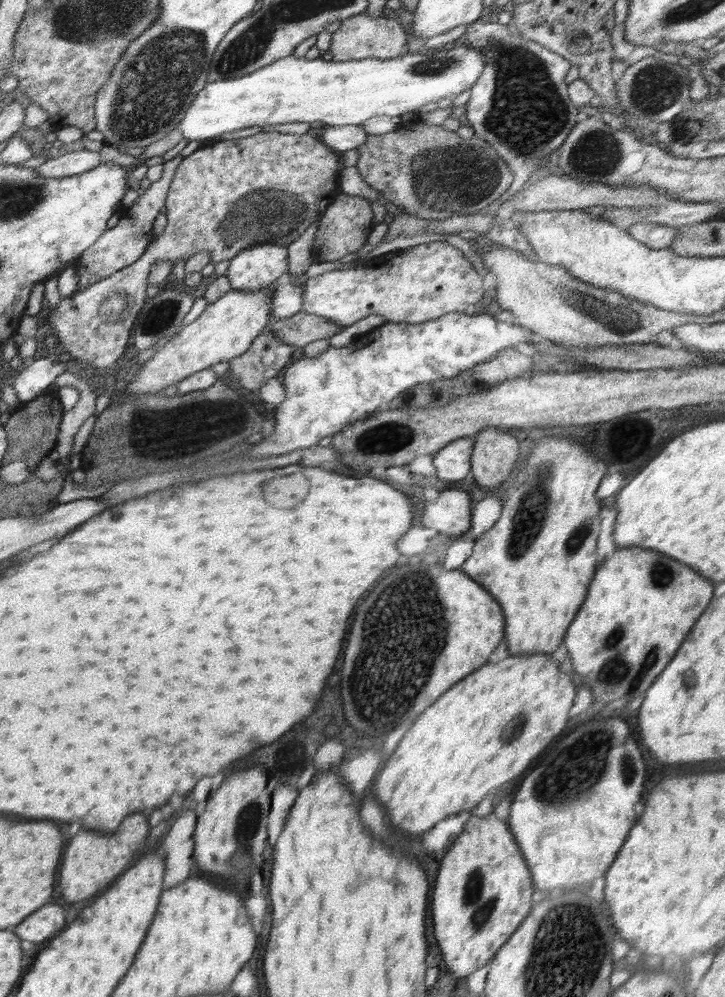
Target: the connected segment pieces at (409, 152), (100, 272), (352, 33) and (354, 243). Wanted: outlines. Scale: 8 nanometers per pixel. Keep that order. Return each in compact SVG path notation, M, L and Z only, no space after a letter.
M420 119L386 134L368 133L367 141L356 149L359 150L359 157L355 166L362 180L383 193L387 201L403 206L409 215L424 220L448 220L461 214L466 216L483 212L513 183L513 172L507 162L483 138L474 135L473 138L462 139L456 130L448 131L440 125L426 125Z
M177 155L172 160L163 163L162 176L157 181L151 182L151 185L144 194L137 198L132 207L128 207L120 213L119 222L113 228L107 228L107 231L98 238L95 244L82 254L80 260L74 263L79 276L78 291L88 290L90 285L106 280L106 278L118 273L119 270L134 265L143 256L147 246L156 236L153 233L153 224L156 217L162 212L170 183L182 159L182 156Z
M361 13L341 22L340 28L332 33L329 52L332 61L344 62L349 60L396 58L408 53L408 34L402 29L396 19L388 17L370 17Z
M340 192L320 216L320 225L312 247L313 262L336 261L346 254L356 252L362 246L367 246L367 238L374 228L373 209L372 202L368 199Z

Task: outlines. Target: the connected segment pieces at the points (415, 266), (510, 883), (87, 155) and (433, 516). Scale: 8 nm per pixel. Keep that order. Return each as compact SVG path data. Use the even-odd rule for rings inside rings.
M444 241L429 242L383 254L350 270L336 269L308 278L301 311L317 314L346 327L370 314L380 314L388 323L407 322L415 325L436 320L448 313L464 313L470 304L476 304L482 298L485 292L482 280L483 277L473 269L460 250Z
M472 815L460 836L453 838L447 848L448 854L442 860L432 892L432 926L448 972L456 979L467 978L476 969L491 961L520 923L524 922L532 908L532 895L536 890L531 880L531 870L509 829L508 822L498 815Z
M83 149L62 156L53 154L44 164L38 166L36 171L38 177L42 174L46 178L64 178L92 170L97 164L100 164L98 153Z
M440 490L436 501L426 501L424 513L422 514L422 523L426 528L437 530L441 536L453 536L458 538L464 536L467 530L470 530L472 522L476 519L479 510L474 510L474 496L468 496L464 490Z

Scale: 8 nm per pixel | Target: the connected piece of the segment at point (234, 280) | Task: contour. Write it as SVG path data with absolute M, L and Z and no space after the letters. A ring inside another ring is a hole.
M258 244L231 258L225 275L232 289L256 291L273 286L284 272L289 272L286 245Z

